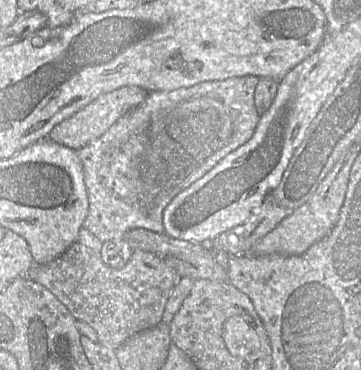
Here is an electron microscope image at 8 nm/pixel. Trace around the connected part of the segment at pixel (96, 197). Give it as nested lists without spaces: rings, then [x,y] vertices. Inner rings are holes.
[[[247,74],[242,76],[230,77],[224,80],[209,80],[201,81],[191,85],[183,85],[176,88],[170,88],[165,90],[149,91],[144,100],[135,108],[122,115],[110,128],[103,133],[99,138],[92,142],[80,147],[77,151],[82,162],[84,171],[84,180],[89,197],[89,215],[87,218],[88,223],[94,224],[102,229],[106,234],[114,234],[119,232],[131,232],[135,227],[142,224],[154,224],[161,225],[164,228],[169,227],[169,203],[172,198],[184,187],[188,186],[192,182],[194,183],[206,173],[208,173],[217,163],[219,163],[226,155],[238,149],[241,145],[246,143],[254,134],[255,129],[261,118],[261,113],[258,111],[255,105],[255,92],[256,87],[262,76],[255,74]],[[138,135],[138,156],[137,158],[137,170],[140,174],[140,195],[137,197],[120,198],[113,194],[113,192],[107,188],[102,176],[100,175],[100,165],[102,159],[107,150],[114,145],[119,145],[121,142],[126,141],[129,136]]]

